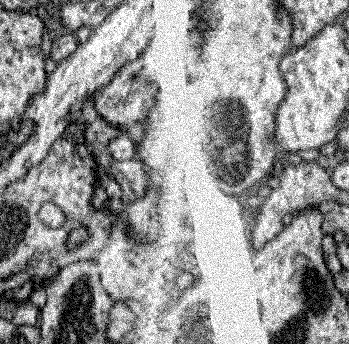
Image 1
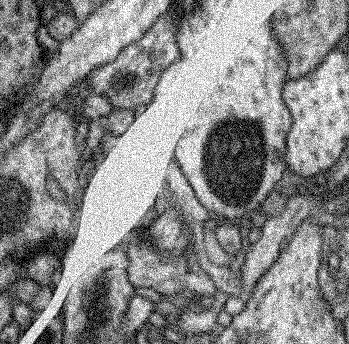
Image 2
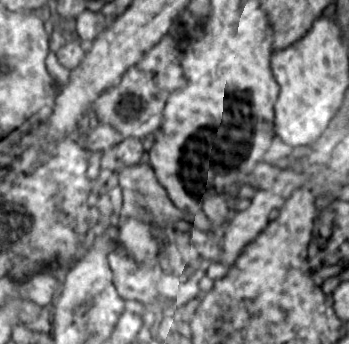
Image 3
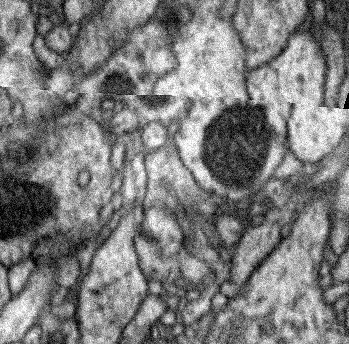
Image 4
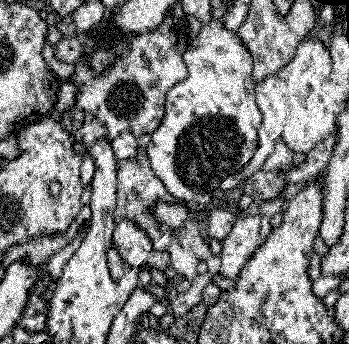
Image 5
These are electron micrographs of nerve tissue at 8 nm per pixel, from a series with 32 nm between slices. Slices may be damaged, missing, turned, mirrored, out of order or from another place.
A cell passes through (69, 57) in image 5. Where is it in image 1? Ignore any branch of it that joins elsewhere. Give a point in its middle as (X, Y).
(67, 45)

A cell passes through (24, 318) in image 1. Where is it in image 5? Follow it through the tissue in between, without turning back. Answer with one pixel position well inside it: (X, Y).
(38, 323)

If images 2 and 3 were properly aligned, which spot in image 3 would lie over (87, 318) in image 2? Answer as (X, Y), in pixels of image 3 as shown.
(78, 333)

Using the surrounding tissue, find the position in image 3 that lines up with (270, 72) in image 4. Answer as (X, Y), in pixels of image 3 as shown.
(295, 55)

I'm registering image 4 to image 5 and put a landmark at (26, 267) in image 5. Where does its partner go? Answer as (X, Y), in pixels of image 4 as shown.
(55, 258)

